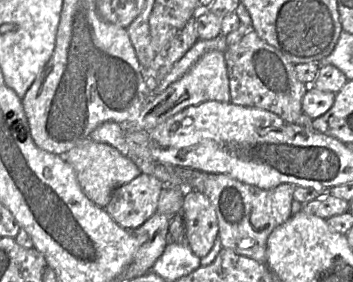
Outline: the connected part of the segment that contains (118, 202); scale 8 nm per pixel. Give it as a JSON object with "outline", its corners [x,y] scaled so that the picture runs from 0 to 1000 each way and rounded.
{"outline":[[[399,610],[363,649],[323,670],[297,741],[354,812],[382,812],[442,748],[467,656],[433,621]]]}

